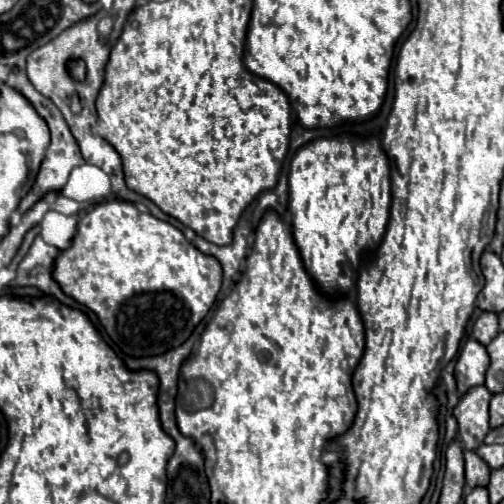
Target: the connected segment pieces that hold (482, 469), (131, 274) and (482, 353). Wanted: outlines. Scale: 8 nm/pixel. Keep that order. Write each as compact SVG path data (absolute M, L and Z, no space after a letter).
M464 451L464 461L466 461L466 485L472 489L486 487L490 479L490 467L474 451Z
M114 199L100 203L90 213L82 215L72 247L56 257L54 279L66 295L98 315L110 339L126 355L150 357L182 345L206 317L220 291L222 267L216 257L198 251L174 225L138 211L128 201Z
M468 339L456 361L458 391L464 395L472 387L484 385L484 373L488 365L490 365L490 359L488 359L486 347L474 339Z

